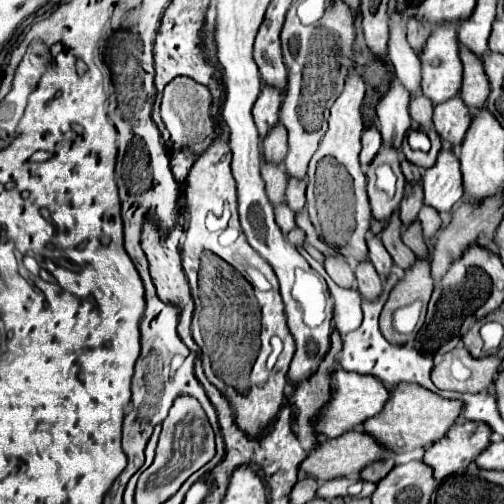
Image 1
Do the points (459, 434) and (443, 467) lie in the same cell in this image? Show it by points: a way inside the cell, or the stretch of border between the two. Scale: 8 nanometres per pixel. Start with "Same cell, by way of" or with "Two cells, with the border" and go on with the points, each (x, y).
Same cell, by way of (451, 452)

